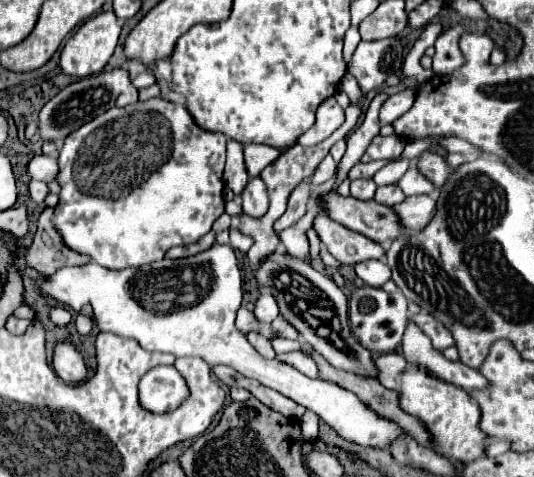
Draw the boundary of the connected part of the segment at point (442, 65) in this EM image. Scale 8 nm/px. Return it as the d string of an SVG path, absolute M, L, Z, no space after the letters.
M458 23L450 29L446 29L438 39L436 39L436 55L434 55L434 73L436 75L450 75L458 71L464 65L464 55L458 47L458 39L464 31L470 27L466 23Z

